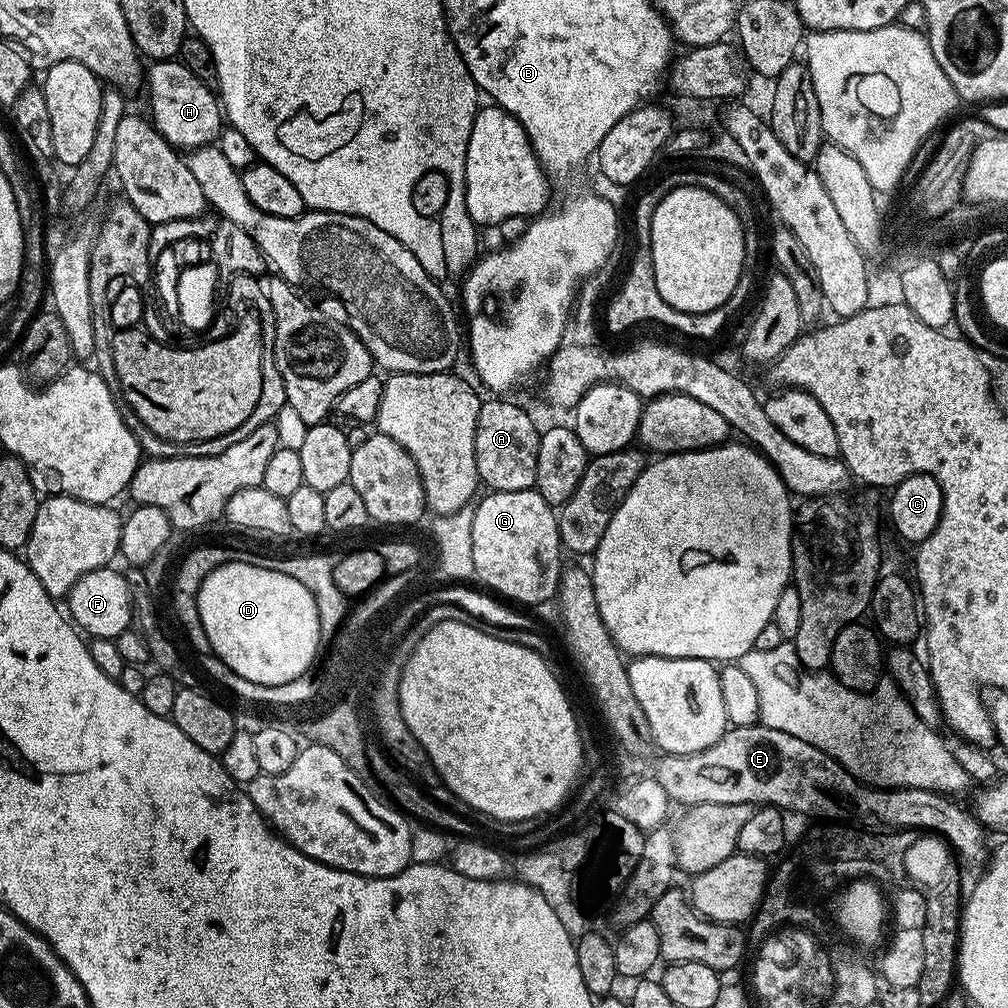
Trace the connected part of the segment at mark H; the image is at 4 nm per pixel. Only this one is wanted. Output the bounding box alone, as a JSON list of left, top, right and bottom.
[146,59,222,150]

